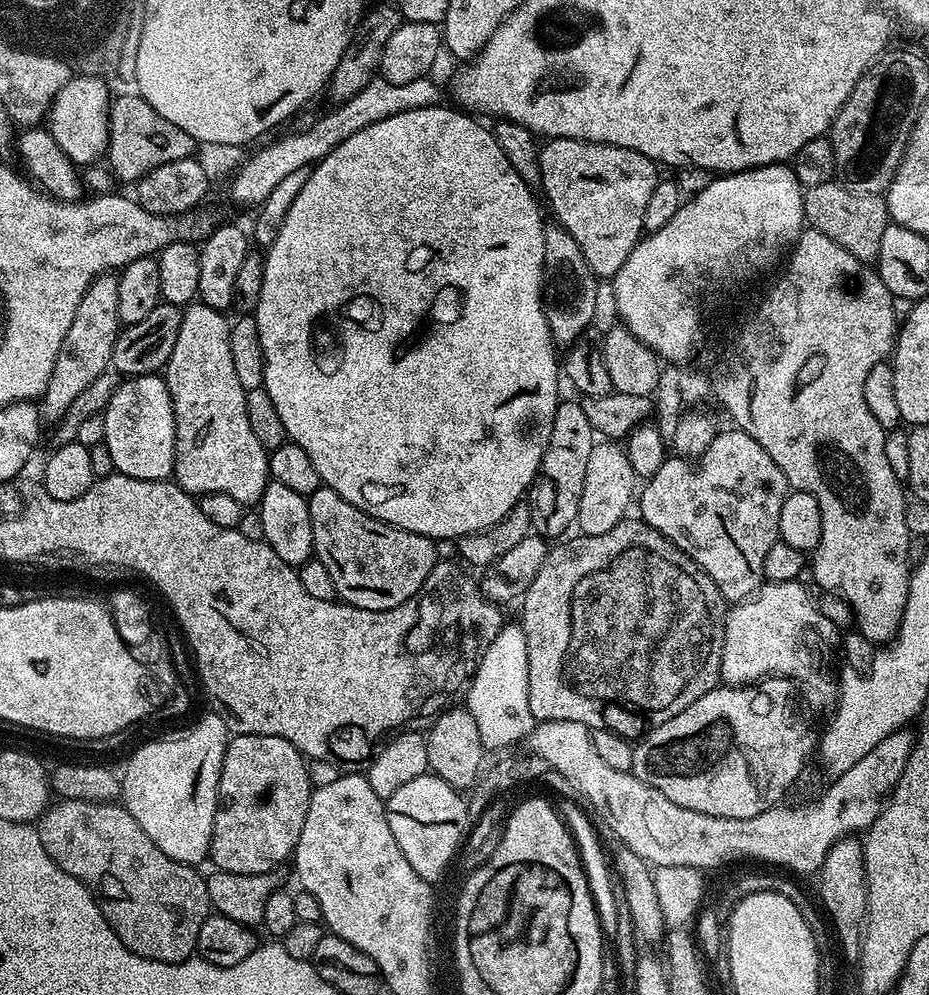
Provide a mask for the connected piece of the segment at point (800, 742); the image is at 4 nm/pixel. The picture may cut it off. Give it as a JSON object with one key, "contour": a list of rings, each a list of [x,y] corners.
{"contour":[[[765,678],[755,686],[717,686],[690,702],[682,714],[674,714],[674,718],[651,729],[645,735],[649,736],[635,745],[632,773],[654,790],[662,790],[670,802],[698,810],[698,814],[741,820],[777,807],[818,744],[818,732],[804,721],[792,688],[793,681],[787,678]]]}

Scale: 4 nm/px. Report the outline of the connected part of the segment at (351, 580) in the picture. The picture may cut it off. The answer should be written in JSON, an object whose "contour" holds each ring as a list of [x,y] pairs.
{"contour":[[[321,486],[314,490],[314,494],[307,497],[310,510],[310,530],[314,530],[314,546],[312,547],[315,559],[326,566],[333,586],[336,587],[337,597],[345,604],[353,604],[362,610],[390,610],[394,606],[402,606],[414,594],[420,592],[421,586],[426,582],[430,570],[434,570],[438,559],[437,541],[422,534],[414,534],[410,530],[396,528],[387,524],[385,520],[374,518],[358,506],[346,502],[342,494],[333,488]]]}

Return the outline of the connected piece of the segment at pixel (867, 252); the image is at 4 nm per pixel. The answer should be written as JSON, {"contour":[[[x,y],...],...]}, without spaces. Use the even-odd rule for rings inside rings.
{"contour":[[[839,182],[819,184],[804,194],[804,218],[808,228],[826,234],[842,250],[850,250],[854,258],[871,265],[882,250],[882,234],[890,223],[888,202],[883,195],[855,192]]]}

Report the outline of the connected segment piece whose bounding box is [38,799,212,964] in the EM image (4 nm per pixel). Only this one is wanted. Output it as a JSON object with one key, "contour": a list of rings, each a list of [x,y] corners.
{"contour":[[[66,800],[53,803],[38,821],[38,831],[46,854],[66,874],[78,878],[102,901],[104,916],[110,922],[114,934],[134,954],[167,964],[181,964],[183,960],[193,959],[198,942],[198,930],[210,915],[212,903],[208,893],[208,881],[190,864],[183,864],[158,850],[150,842],[150,834],[134,822],[125,810],[123,803],[100,803],[97,800]]]}

